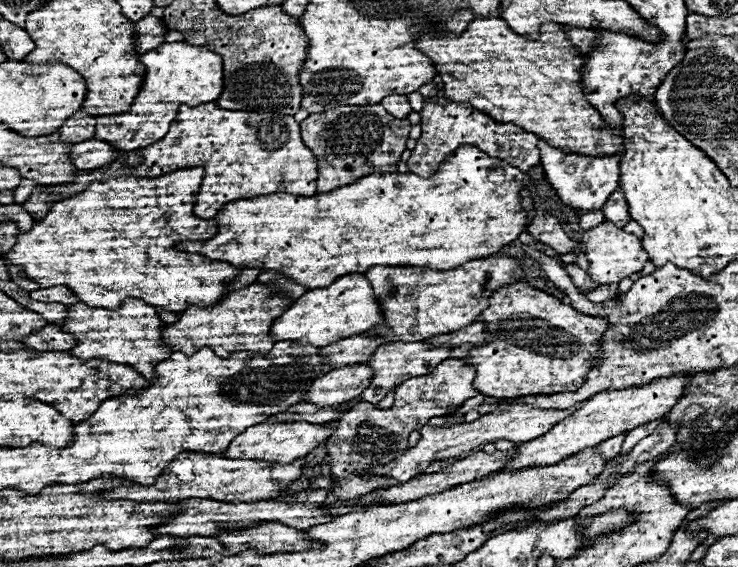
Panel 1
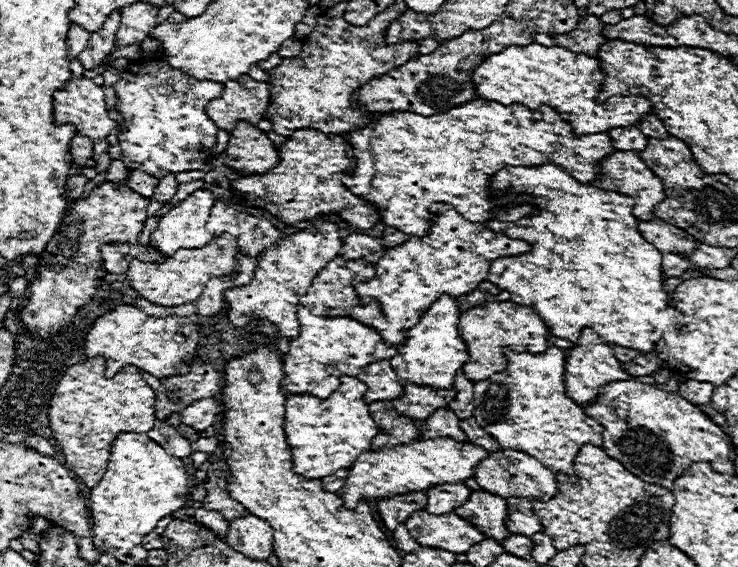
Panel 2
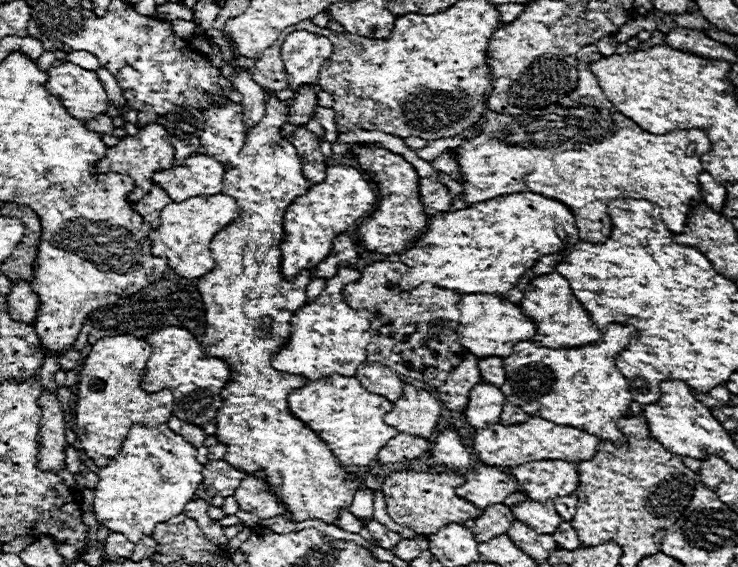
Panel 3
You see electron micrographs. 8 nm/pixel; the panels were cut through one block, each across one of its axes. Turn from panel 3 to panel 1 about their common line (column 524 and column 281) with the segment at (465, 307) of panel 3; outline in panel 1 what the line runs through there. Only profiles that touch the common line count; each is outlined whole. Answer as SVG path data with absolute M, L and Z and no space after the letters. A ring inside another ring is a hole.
M348 274L338 278L334 284L326 288L314 288L302 294L274 324L272 338L280 340L296 340L312 346L328 346L342 338L350 338L362 332L368 332L374 326L384 324L384 314L380 308L380 300L372 292L372 284L364 274Z

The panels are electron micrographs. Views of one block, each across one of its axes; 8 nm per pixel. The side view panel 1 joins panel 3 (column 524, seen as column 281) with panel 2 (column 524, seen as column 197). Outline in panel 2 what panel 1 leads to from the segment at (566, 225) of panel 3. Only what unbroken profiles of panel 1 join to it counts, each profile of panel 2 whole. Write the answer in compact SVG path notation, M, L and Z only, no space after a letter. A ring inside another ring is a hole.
M432 204L430 214L434 214L436 220L432 222L428 236L410 238L396 248L388 248L384 252L384 258L380 258L376 266L366 260L345 261L340 256L326 265L344 266L354 272L352 285L354 281L354 290L356 294L360 294L364 312L368 306L380 306L384 310L384 318L388 318L388 322L392 322L394 326L400 326L400 330L410 330L416 322L420 322L426 308L440 294L458 298L472 292L480 282L488 280L492 260L502 256L518 256L532 250L528 242L496 234L480 222L464 220L448 204Z

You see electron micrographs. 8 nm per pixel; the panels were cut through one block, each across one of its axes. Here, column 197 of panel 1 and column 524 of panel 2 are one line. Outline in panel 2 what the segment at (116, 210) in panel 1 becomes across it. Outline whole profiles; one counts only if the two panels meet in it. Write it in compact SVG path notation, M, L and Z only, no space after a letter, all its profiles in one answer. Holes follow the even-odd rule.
M554 164L536 168L504 168L492 176L490 190L494 194L496 208L522 202L526 198L538 208L538 214L520 218L516 222L497 219L485 222L486 227L495 232L503 232L510 238L532 244L528 254L520 254L516 258L496 258L496 262L492 262L488 282L496 284L500 290L510 292L512 302L534 308L544 324L552 330L552 336L578 342L582 328L592 328L608 344L646 354L654 350L664 332L678 328L680 318L666 314L668 294L662 290L662 254L636 230L632 198L612 190L600 190L592 184L582 184Z

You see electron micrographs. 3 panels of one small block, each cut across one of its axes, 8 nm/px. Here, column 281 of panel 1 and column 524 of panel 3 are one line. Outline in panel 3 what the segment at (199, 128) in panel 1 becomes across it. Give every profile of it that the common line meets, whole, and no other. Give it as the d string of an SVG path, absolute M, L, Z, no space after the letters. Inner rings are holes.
M578 84L578 88L572 94L552 104L550 108L554 114L560 112L562 116L556 122L570 126L570 130L548 128L548 108L544 108L544 112L540 112L538 116L526 116L526 118L534 118L534 124L538 118L538 132L534 126L534 136L544 134L544 138L532 138L532 120L526 120L526 132L522 132L522 124L524 124L522 116L514 118L514 116L502 116L496 112L484 114L484 118L480 118L480 122L474 124L474 126L480 126L482 132L472 140L464 140L458 148L452 148L458 160L458 168L464 176L464 182L460 182L464 192L458 198L464 200L466 204L476 204L476 202L484 202L504 194L534 192L534 194L558 200L572 210L576 218L578 236L580 240L586 240L586 242L604 242L610 236L612 224L606 212L606 204L610 200L642 198L662 208L662 218L672 232L682 232L688 218L690 202L692 200L702 202L700 188L698 188L698 174L702 172L700 154L710 150L710 142L700 130L692 128L692 130L672 130L666 134L650 134L630 118L622 116L614 108L614 104L604 96L598 84L584 84L584 86ZM564 108L576 108L576 110L572 116L564 116Z

